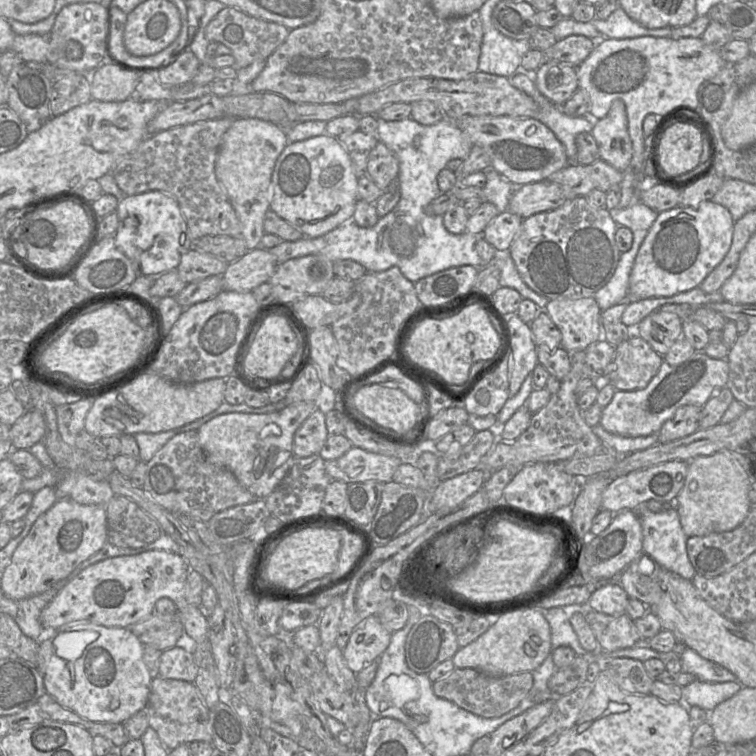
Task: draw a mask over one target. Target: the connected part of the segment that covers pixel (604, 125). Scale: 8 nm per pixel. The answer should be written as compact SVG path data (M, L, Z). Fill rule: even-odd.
M622 100L613 101L608 114L594 124L591 133L597 142L600 159L621 172L629 168L633 148Z

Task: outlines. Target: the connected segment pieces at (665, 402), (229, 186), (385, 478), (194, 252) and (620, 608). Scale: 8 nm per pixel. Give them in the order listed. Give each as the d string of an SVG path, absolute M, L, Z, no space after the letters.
M704 351L695 352L686 362L678 366L672 366L663 361L657 374L651 379L644 389L622 391L617 390L611 402L603 408L600 425L608 432L625 436L639 437L658 434L662 425L673 417L676 410L685 405L694 405L702 408L709 398L727 386L729 365L727 359L714 359Z
M236 118L222 137L215 175L241 223L241 237L248 251L261 244L265 214L270 209L272 173L287 144L285 129L257 118Z
M352 446L339 458L325 461L325 470L331 480L347 484L368 480L387 483L392 480L394 472L403 461Z
M192 247L182 256L177 271L188 284L213 275L223 276L227 266L226 262L215 256Z
M606 582L599 585L588 600L588 609L607 615L626 613L628 595L617 582Z

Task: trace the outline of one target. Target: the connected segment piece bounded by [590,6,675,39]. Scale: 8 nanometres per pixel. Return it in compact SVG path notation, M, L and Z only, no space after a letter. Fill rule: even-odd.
M621 6L606 19L590 21L602 37L610 39L635 38L639 36L669 37L675 27L646 28L630 18Z

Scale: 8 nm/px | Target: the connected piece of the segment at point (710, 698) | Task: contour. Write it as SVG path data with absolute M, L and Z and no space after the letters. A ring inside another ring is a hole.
M695 680L682 688L682 703L711 712L719 703L734 696L742 685L736 682L713 683Z

